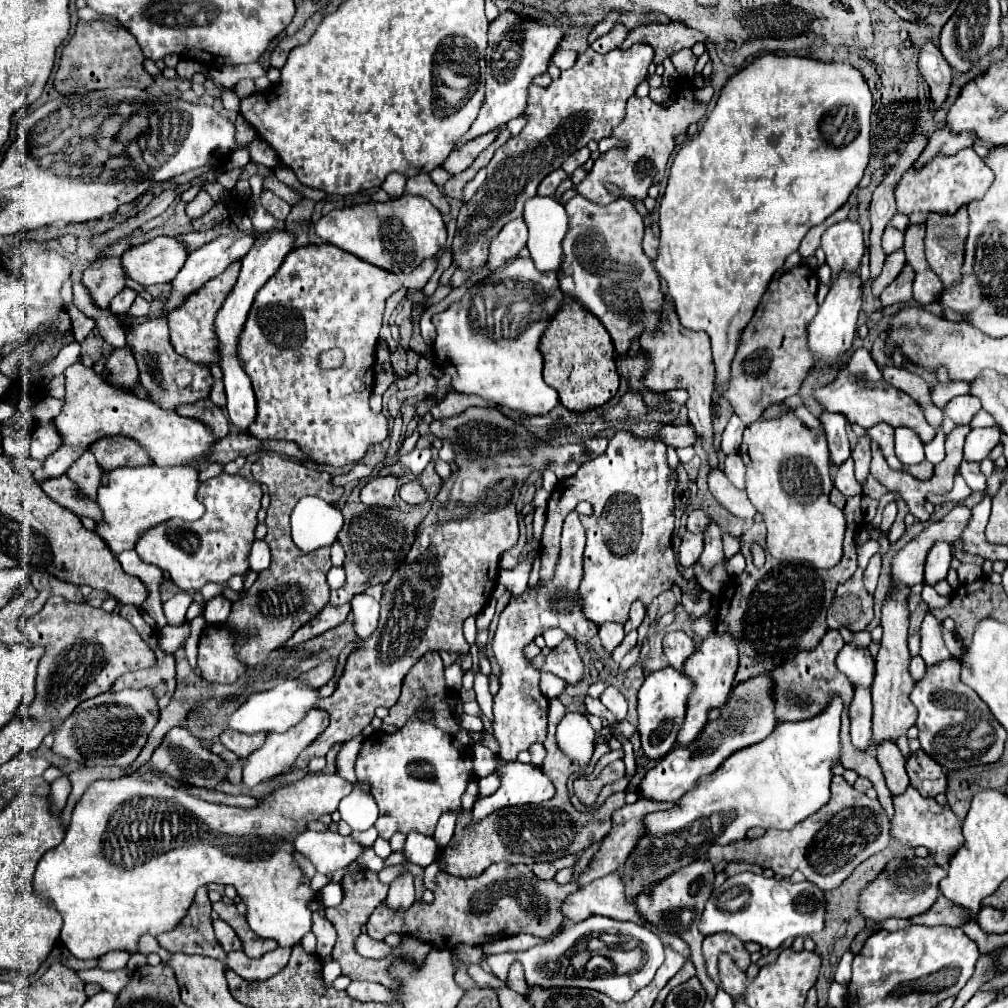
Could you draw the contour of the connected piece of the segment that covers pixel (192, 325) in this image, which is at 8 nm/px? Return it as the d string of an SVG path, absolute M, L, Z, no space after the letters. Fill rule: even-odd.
M240 262L231 264L223 273L206 282L206 286L194 290L192 296L186 296L186 302L178 306L178 310L172 310L168 314L168 324L170 324L170 342L174 350L190 358L194 362L202 362L206 366L211 364L220 364L220 353L218 352L218 338L214 332L214 318L221 308L224 300L234 287L241 268Z

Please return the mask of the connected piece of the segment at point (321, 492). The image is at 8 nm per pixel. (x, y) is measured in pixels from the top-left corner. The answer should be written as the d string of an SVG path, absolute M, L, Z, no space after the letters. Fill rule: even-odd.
M264 452L252 464L252 476L260 484L266 484L270 492L270 506L266 516L268 532L264 540L270 546L272 562L266 570L258 574L252 588L238 602L232 604L232 612L224 622L224 626L228 626L234 636L248 636L248 640L238 646L236 654L238 660L242 660L242 664L246 666L260 664L272 650L284 646L300 626L310 622L328 604L330 590L326 586L326 574L332 568L330 548L318 548L310 554L298 550L290 536L290 512L294 504L308 494L326 498L326 502L338 502L342 496L342 488L330 484L328 472L306 468L300 462L282 458L274 452Z

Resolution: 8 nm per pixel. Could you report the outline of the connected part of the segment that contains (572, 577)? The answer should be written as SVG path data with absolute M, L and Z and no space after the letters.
M580 502L564 520L564 546L562 558L558 562L554 578L540 586L530 588L518 598L510 598L510 604L504 608L498 620L498 630L494 634L492 650L500 666L500 690L494 696L494 720L492 720L492 736L500 744L502 760L516 760L518 752L528 750L536 742L544 742L546 738L546 716L548 716L548 698L540 690L540 670L524 656L524 648L544 630L562 628L576 642L588 642L598 634L598 626L582 616L578 584L582 580L582 552L586 542L586 528L580 522L580 514L592 514L592 506L588 502Z

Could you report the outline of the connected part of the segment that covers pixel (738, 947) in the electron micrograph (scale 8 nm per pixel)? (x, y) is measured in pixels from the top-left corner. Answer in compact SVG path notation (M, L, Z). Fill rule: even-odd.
M718 932L718 934L706 936L704 944L702 944L702 952L704 952L708 976L712 978L712 982L718 988L722 988L722 982L718 978L718 956L720 954L730 954L732 960L734 960L734 964L740 970L746 970L750 966L750 954L744 950L744 944L738 938L734 938L734 934Z

